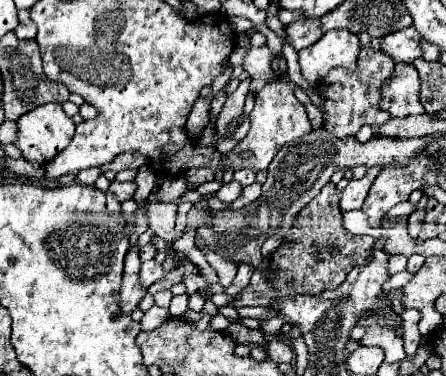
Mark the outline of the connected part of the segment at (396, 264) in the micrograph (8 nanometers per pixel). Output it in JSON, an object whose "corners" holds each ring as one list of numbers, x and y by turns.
{"corners":[[390,255,388,263,389,275,392,276,406,269,408,258,403,255]]}

